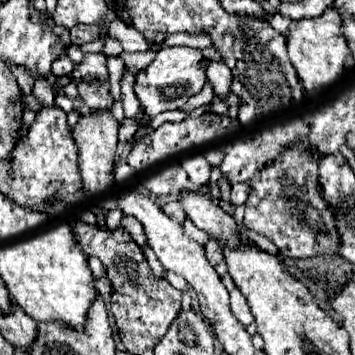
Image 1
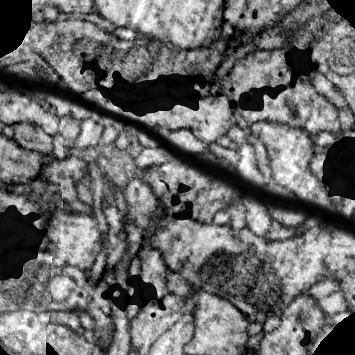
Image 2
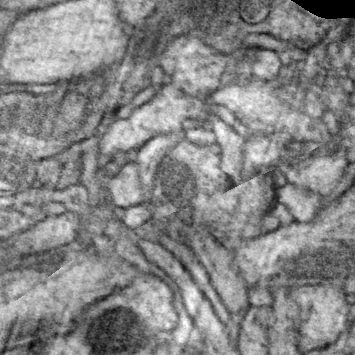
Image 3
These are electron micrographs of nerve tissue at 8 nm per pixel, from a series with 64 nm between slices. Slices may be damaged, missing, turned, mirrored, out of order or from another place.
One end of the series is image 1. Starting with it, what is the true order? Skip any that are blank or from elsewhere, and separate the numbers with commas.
1, 2, 3

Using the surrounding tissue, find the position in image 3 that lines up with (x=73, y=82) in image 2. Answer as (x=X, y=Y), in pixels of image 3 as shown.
(x=29, y=152)

